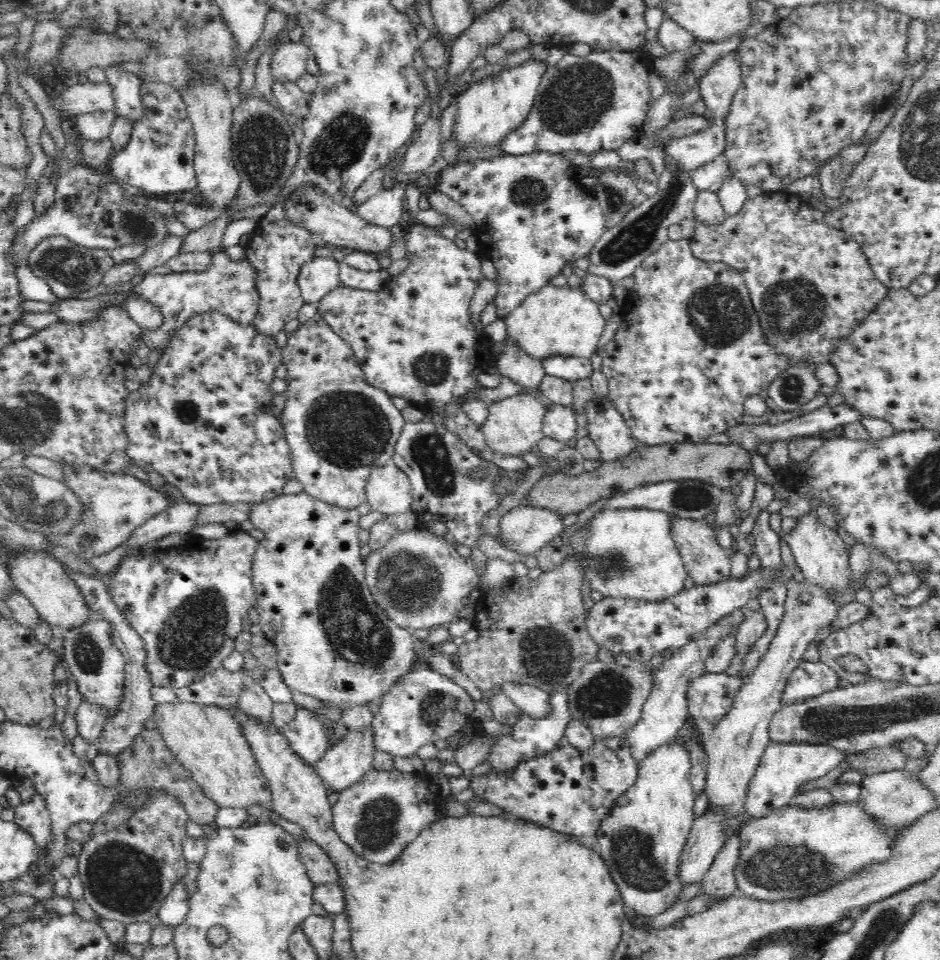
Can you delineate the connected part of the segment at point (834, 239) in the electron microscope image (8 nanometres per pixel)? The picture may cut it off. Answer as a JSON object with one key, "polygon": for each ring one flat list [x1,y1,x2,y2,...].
{"polygon":[[764,191,745,201,742,208,734,216,727,216,722,225,699,223,696,236,690,240,691,249,702,260,721,262,740,271,764,327,766,341,775,346,779,354,791,358,790,365,800,359,814,361,812,371,815,372,818,363,829,362,834,350,833,340,845,337,883,299,886,285,876,277,862,245,848,231,830,225,825,220,825,212,812,208,810,202,802,200,797,193]]}

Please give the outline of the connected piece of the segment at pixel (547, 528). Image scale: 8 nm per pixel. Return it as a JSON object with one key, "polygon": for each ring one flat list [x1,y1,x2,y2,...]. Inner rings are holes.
{"polygon":[[525,503,500,516,496,540,520,556,535,556,564,528,562,517]]}

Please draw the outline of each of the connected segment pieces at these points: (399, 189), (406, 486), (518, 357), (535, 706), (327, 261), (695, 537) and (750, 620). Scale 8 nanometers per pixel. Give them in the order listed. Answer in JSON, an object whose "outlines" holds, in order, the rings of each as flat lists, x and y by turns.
{"outlines":[[[406,181,397,182,393,188,382,189,365,200,364,204,356,206,355,211,372,225,392,228,392,226,402,223,408,217,404,201,406,188,408,188]],[[393,460,376,465,367,480,366,500,383,516,406,513,411,509,411,482]],[[509,338,503,343,506,345,504,352,496,362,498,372,510,378,514,384,518,384,522,392,528,392,530,395,540,392,540,384,546,376,543,363,530,359,524,352,518,351]],[[506,682,500,688,520,710,534,720,548,718,552,714,551,695,530,684]],[[314,257,302,265,297,287,306,304,317,304,334,288,341,285,339,262,334,257]],[[672,516,672,536,676,541,687,574,692,578,696,587,726,583,733,578,731,574,731,557,717,541,713,526,708,525,704,519,682,520]],[[744,605,740,610,744,620,736,633,736,652,739,658,745,658,752,650,752,646,765,634,767,621,762,612,751,610,748,605]]]}

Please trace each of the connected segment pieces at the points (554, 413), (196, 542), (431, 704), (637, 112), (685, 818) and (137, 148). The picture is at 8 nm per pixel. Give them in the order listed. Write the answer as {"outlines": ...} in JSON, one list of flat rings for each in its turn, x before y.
{"outlines":[[[556,403,546,407,543,433,558,441,570,441,576,434,576,414,572,408]],[[240,528,219,539,204,539,189,535,182,544,167,550,140,553,121,560,107,578,113,602,125,620,141,637,145,650,145,672,152,687,184,688,214,672,235,650,242,622,249,618,250,608,257,605,253,584,253,560,259,541]],[[418,660,414,664,412,672,402,676,399,684,393,687,382,700,378,712,373,714,371,731,373,732,373,746,377,750,385,752,390,756,412,756,417,750,432,742,453,735,456,731,464,728,473,716,475,701,468,692,454,683,452,679,434,671,426,660]],[[592,51,587,56,564,54,556,65,546,67,529,118,504,140,500,149,515,156,574,150,591,156,600,149,617,151,643,132,648,110,654,103,650,96,650,72,632,51]],[[675,739,660,745,637,763,637,777,633,785,615,800,614,806,603,816,597,828,598,853,617,884,627,913,642,914,645,917,665,911,678,901,684,888,677,879,677,862,696,820,693,806,697,796,690,780,691,764,688,746,678,744]],[[143,82,141,94,146,116,133,126,127,148,112,156,109,163,112,177,119,184,140,188,148,194,185,192,198,188,194,168,195,135,182,92,168,87,168,84]]]}

